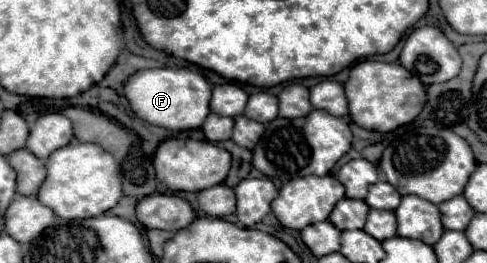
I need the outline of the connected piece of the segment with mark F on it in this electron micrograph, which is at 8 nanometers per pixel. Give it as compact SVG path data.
M145 68L145 70L137 70L135 74L131 74L125 84L123 84L123 92L125 98L129 100L131 110L135 112L137 118L167 128L167 130L193 130L193 128L201 128L203 118L207 118L207 114L211 112L207 102L211 100L211 86L207 84L207 80L199 74L199 72L191 72L187 68Z

